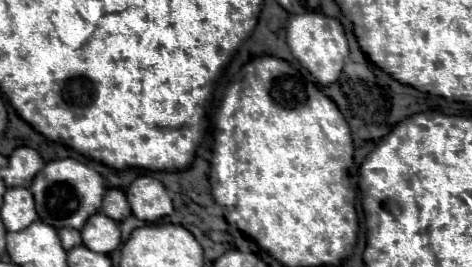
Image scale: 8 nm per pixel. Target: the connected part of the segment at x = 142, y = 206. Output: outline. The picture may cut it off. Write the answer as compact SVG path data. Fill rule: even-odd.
M138 176L126 190L132 214L144 222L156 222L174 212L164 184L152 176Z

